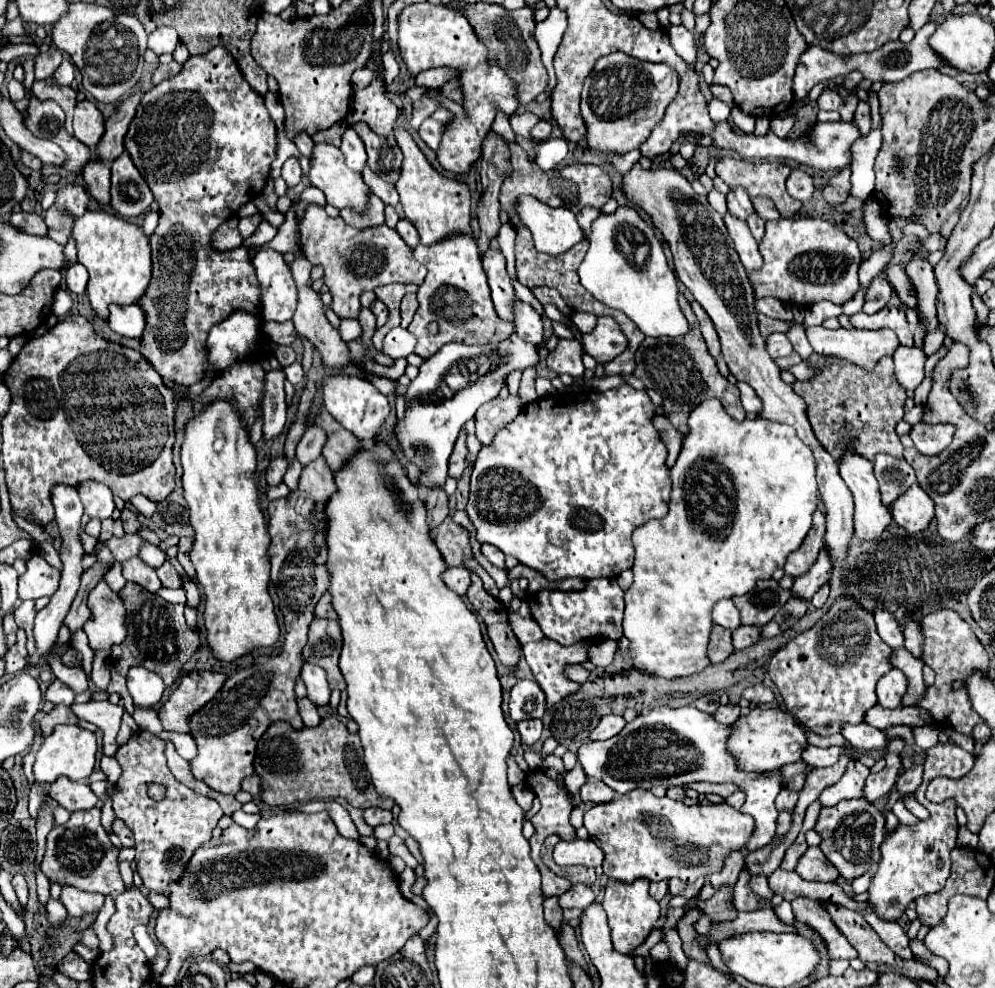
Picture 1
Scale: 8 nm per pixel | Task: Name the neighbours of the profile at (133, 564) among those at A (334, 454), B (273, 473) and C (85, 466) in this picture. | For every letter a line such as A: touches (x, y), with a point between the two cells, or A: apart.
A: apart
B: apart
C: apart

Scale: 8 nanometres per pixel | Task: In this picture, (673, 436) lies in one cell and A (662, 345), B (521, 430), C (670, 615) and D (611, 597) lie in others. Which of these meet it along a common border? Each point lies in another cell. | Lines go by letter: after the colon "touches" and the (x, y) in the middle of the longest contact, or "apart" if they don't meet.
A: touches (672, 425)
B: touches (661, 440)
C: touches (679, 451)
D: apart

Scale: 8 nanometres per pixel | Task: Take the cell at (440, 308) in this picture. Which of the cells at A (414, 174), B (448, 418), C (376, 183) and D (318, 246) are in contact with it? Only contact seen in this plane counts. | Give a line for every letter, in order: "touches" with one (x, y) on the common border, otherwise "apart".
A: touches (445, 238)
B: touches (469, 345)
C: apart
D: touches (422, 264)

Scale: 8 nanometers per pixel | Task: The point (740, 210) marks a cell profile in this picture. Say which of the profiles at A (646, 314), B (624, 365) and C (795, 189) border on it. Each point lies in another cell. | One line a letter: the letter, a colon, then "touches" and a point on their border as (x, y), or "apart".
A: apart
B: apart
C: apart

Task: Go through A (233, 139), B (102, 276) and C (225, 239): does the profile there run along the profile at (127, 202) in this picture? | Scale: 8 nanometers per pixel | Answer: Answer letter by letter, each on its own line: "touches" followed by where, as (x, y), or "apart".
A: touches (140, 174)
B: touches (124, 217)
C: apart

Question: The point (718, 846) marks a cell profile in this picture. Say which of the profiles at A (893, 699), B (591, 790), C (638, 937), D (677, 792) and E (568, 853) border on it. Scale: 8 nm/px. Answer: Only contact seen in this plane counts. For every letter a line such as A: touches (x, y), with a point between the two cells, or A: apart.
A: apart
B: touches (607, 801)
C: touches (632, 881)
D: touches (680, 801)
E: touches (598, 847)

